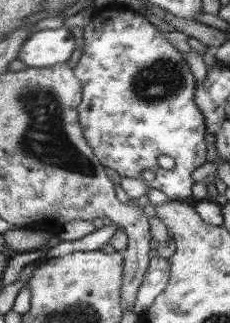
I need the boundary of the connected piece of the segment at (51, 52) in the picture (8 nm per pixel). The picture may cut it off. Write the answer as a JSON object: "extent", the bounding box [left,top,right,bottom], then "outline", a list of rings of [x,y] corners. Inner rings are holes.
{"extent":[16,26,75,67],"outline":[[[60,26],[55,29],[39,30],[22,43],[16,59],[21,60],[26,67],[51,67],[55,63],[63,63],[71,57],[75,42],[71,32]]]}

